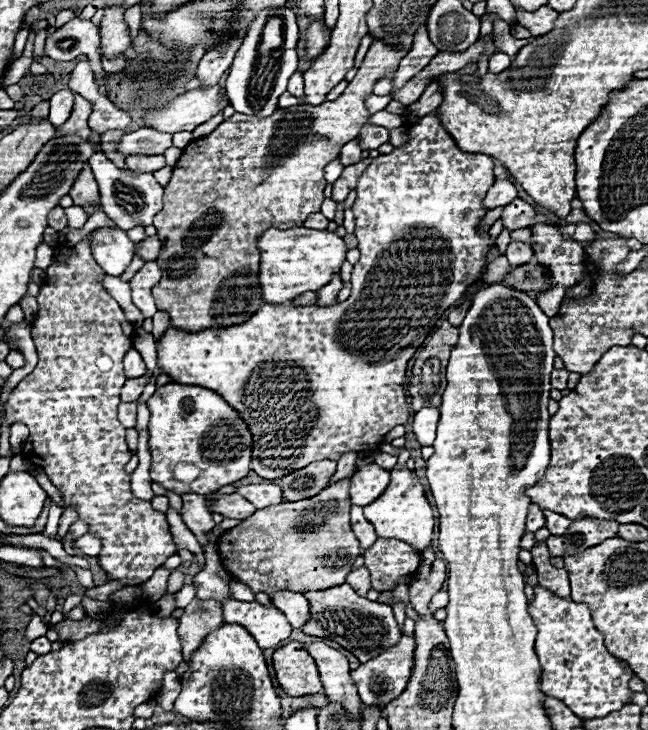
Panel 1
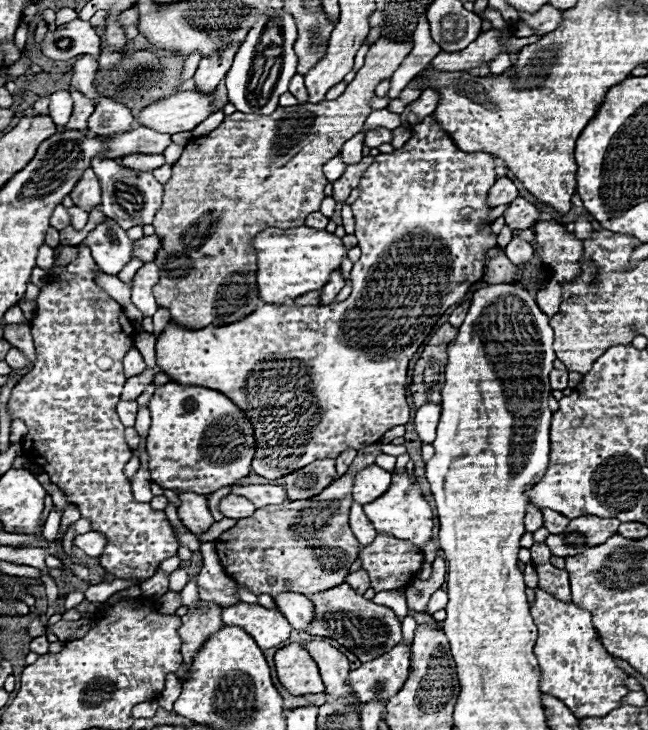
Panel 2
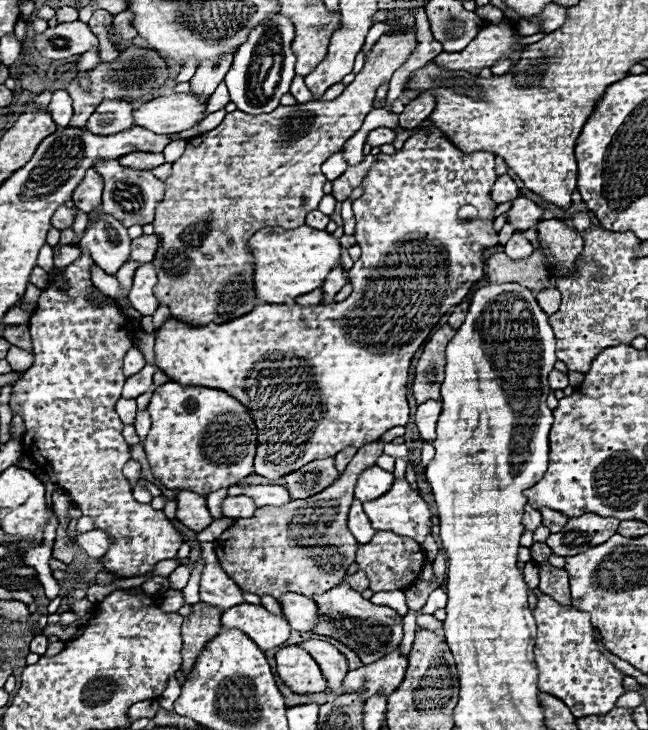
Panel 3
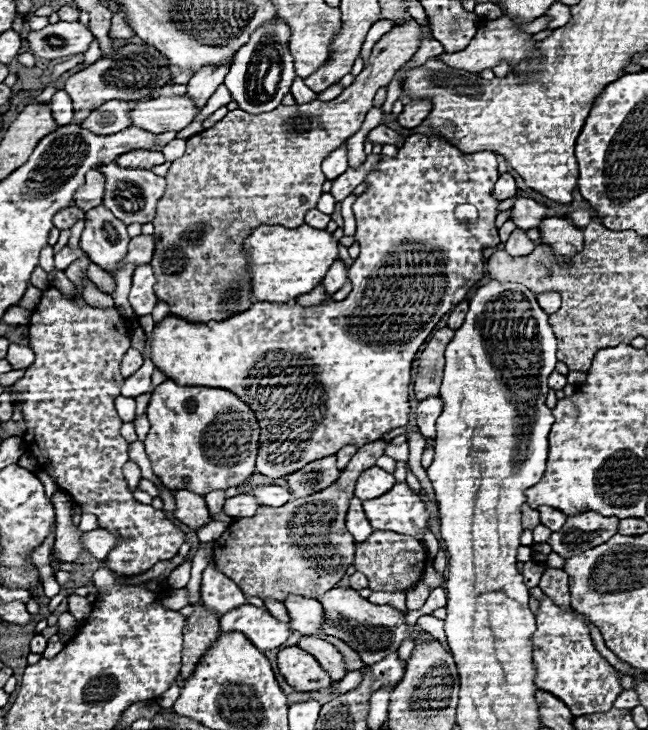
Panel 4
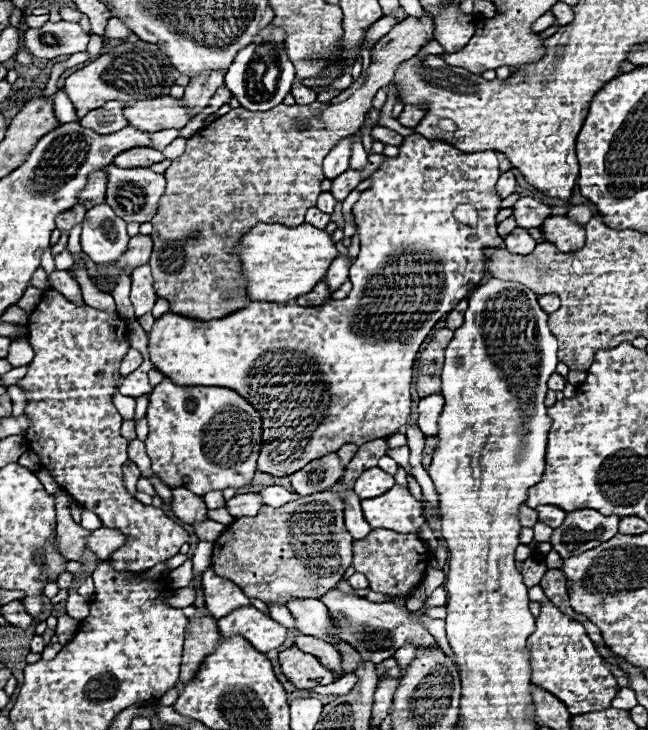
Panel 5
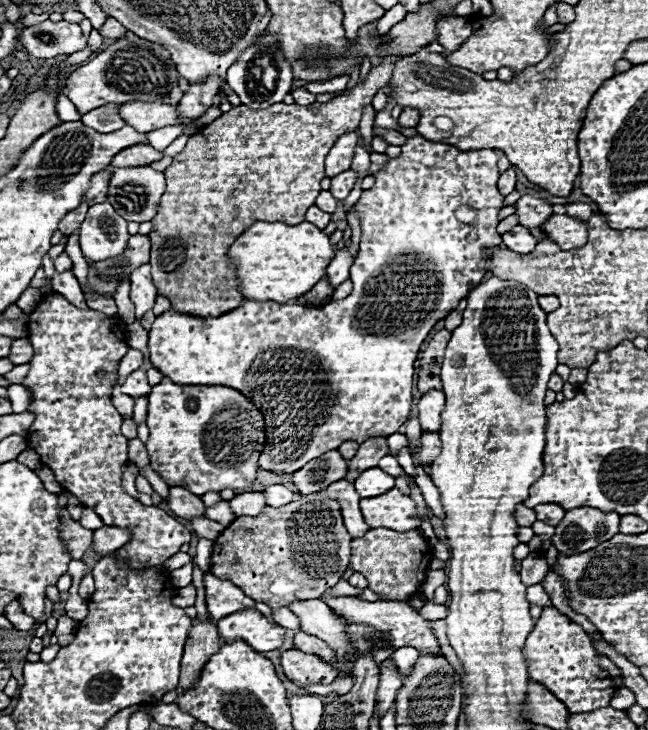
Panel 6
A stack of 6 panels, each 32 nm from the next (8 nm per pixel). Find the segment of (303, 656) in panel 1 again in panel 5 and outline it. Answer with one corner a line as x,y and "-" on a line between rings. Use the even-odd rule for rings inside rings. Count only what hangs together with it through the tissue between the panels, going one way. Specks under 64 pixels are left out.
296,646
286,648
280,652
278,656
280,660
280,668
284,672
284,676
298,688
298,690
312,690
316,684
332,684
334,676
332,672
328,672
318,658
314,658
312,654
306,654
302,650
298,650

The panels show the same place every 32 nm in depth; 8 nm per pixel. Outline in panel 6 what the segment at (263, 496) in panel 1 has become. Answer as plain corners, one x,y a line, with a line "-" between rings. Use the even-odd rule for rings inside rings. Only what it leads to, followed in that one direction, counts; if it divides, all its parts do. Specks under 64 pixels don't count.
274,484
274,486
268,486
264,490
264,496
266,496
266,504
268,506
274,506
274,508
280,508
288,502
294,500
294,492
290,492
286,486
282,484

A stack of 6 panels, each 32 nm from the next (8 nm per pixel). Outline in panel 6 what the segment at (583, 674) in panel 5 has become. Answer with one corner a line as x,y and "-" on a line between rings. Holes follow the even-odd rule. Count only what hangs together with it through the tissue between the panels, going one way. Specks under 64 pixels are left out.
544,606
532,634
526,640
524,656
528,662
530,678
550,690
558,700
566,704
570,714
594,712
610,706
614,692
618,690
614,678
600,666
598,652
584,628
560,614
554,606

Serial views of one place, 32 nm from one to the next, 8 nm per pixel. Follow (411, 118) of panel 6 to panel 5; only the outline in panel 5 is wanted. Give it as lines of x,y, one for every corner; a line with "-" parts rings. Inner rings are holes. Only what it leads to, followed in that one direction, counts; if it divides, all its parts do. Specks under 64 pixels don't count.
406,104
404,106
404,112
398,116
398,122
406,128
416,128
422,120
422,116
426,116
426,108
422,106
412,106
412,104

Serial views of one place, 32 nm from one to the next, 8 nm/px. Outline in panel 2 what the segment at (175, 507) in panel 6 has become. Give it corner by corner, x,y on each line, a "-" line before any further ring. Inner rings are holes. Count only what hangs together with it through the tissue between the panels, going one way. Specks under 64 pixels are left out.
184,492
180,494
180,500
182,504
178,508
178,516
182,518
182,524
196,536
204,534
214,524
214,518
208,508
208,498
194,492

